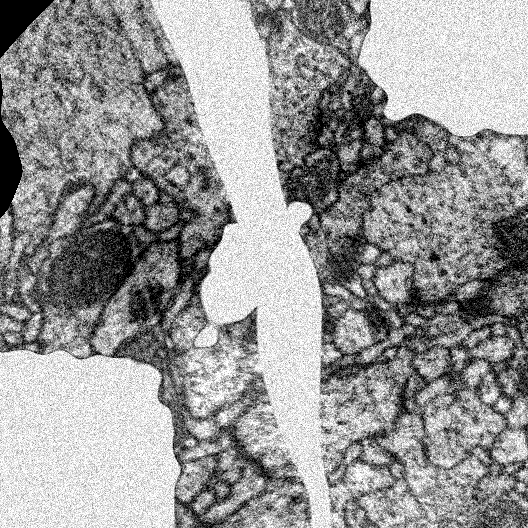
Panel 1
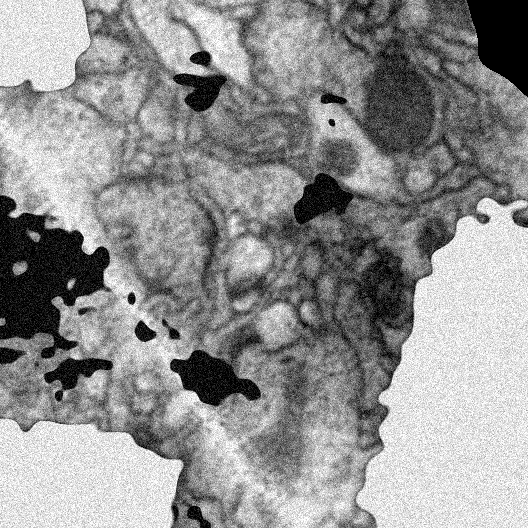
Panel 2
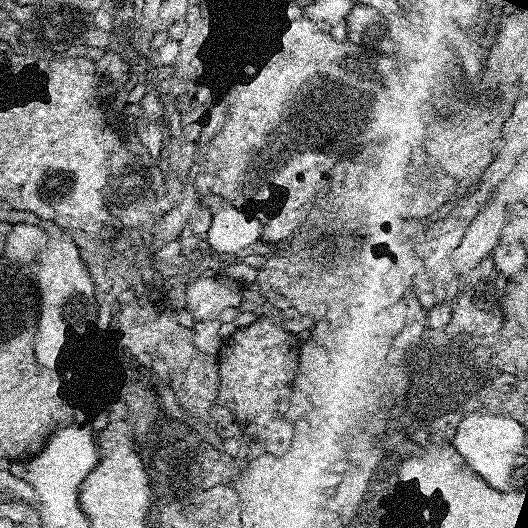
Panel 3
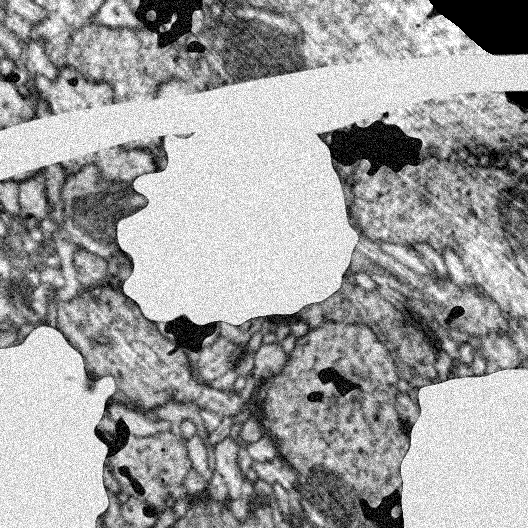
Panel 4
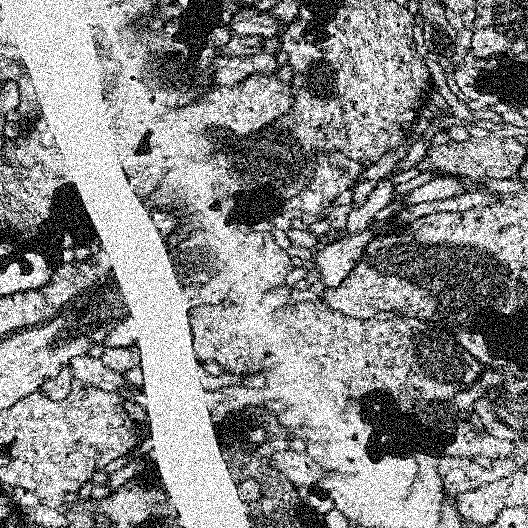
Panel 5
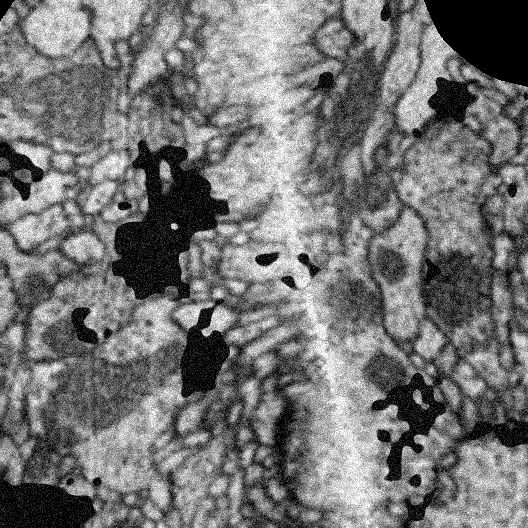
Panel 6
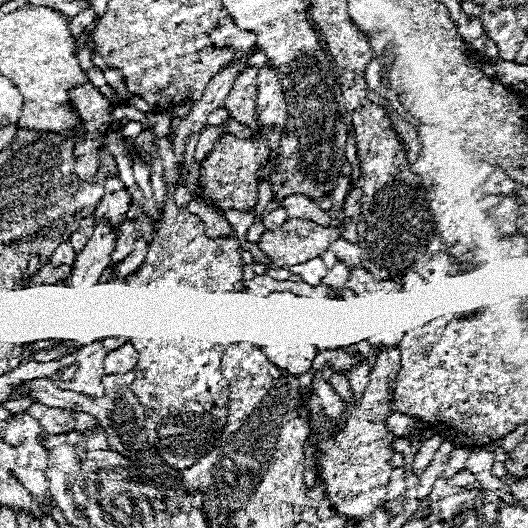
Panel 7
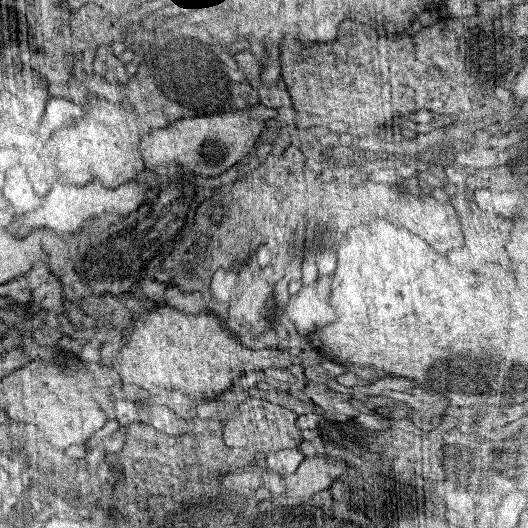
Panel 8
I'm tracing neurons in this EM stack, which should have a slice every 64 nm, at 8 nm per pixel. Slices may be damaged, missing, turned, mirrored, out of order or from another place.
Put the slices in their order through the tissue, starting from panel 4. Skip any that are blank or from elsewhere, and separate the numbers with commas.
4, 8, 1, 2, 3, 6, 5, 7

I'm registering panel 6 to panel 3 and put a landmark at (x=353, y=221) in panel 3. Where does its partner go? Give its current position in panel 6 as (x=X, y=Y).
(x=100, y=290)

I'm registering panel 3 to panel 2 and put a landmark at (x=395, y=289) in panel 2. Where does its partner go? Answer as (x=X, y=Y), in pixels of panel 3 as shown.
(x=119, y=174)

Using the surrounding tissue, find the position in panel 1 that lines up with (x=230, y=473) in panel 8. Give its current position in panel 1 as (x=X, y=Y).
(x=476, y=493)

